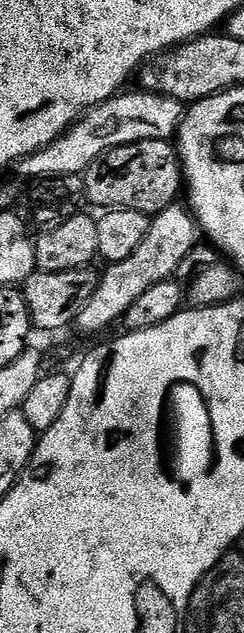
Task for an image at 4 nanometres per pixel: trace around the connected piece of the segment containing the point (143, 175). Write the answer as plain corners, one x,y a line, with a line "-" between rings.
142,141
111,149
102,157
98,157
87,168
85,176
87,179
87,201
90,204
100,205
100,210
103,211
128,209
154,215
165,211
170,205
176,204
180,200
181,190
185,185
183,162
179,159
178,148
171,141

